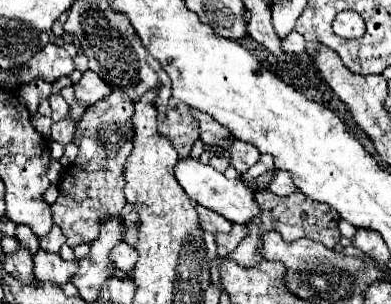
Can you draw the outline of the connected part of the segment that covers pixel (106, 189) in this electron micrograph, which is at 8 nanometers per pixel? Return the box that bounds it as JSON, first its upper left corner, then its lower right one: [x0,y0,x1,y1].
[51,91,133,249]

